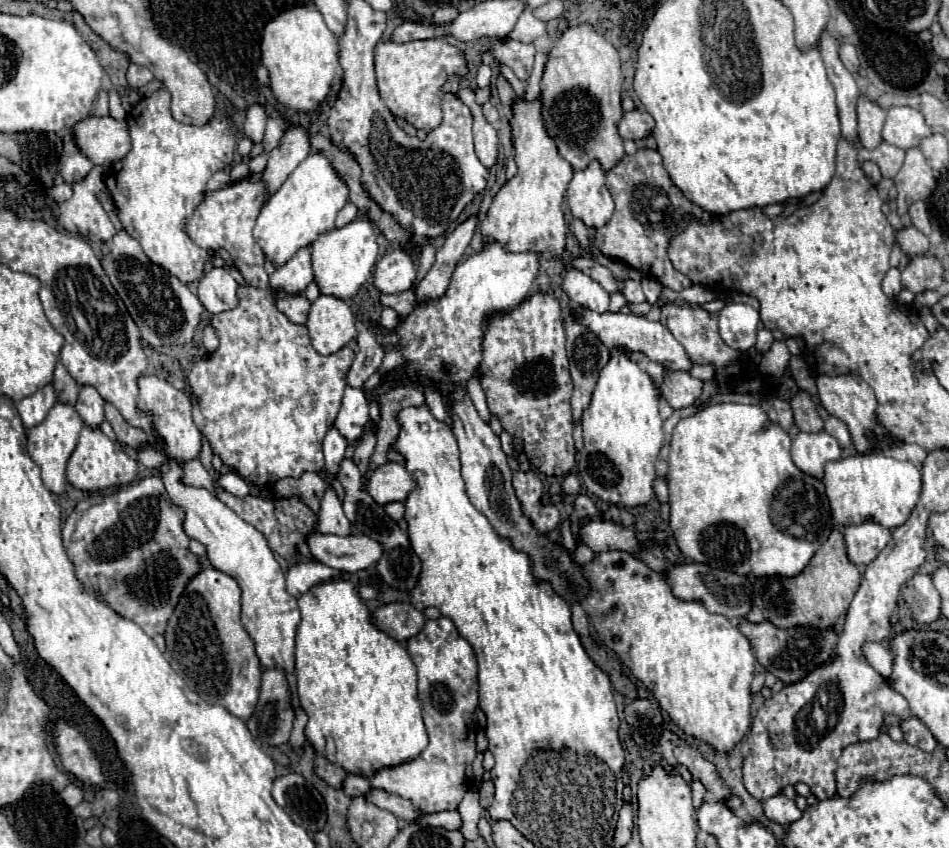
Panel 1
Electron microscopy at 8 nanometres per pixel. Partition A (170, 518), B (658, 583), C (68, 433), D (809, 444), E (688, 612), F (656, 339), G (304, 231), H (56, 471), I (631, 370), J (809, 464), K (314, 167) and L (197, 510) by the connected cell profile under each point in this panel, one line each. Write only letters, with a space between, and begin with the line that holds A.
A
B E
C H
D J
F
G K
I
L

